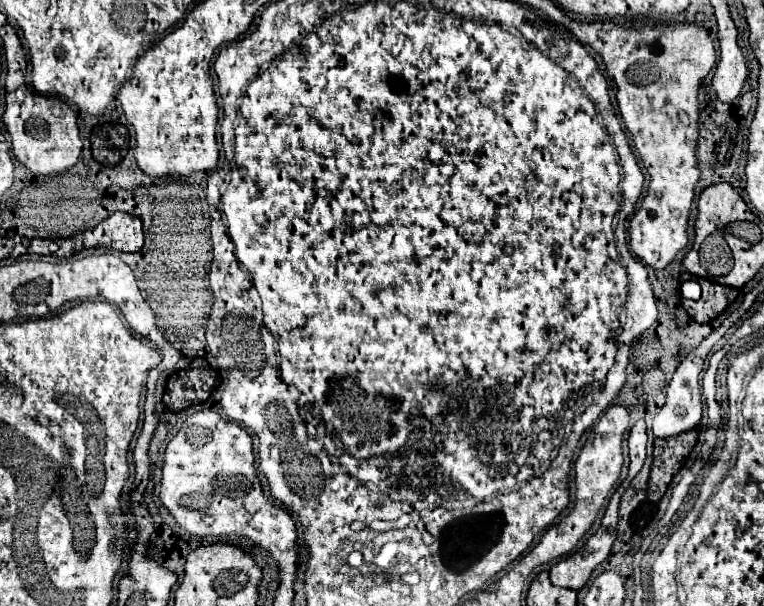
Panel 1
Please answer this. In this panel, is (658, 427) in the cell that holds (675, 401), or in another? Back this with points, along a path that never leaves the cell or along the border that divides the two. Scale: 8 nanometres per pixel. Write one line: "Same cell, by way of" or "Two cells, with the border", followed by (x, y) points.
Same cell, by way of (668, 414)

